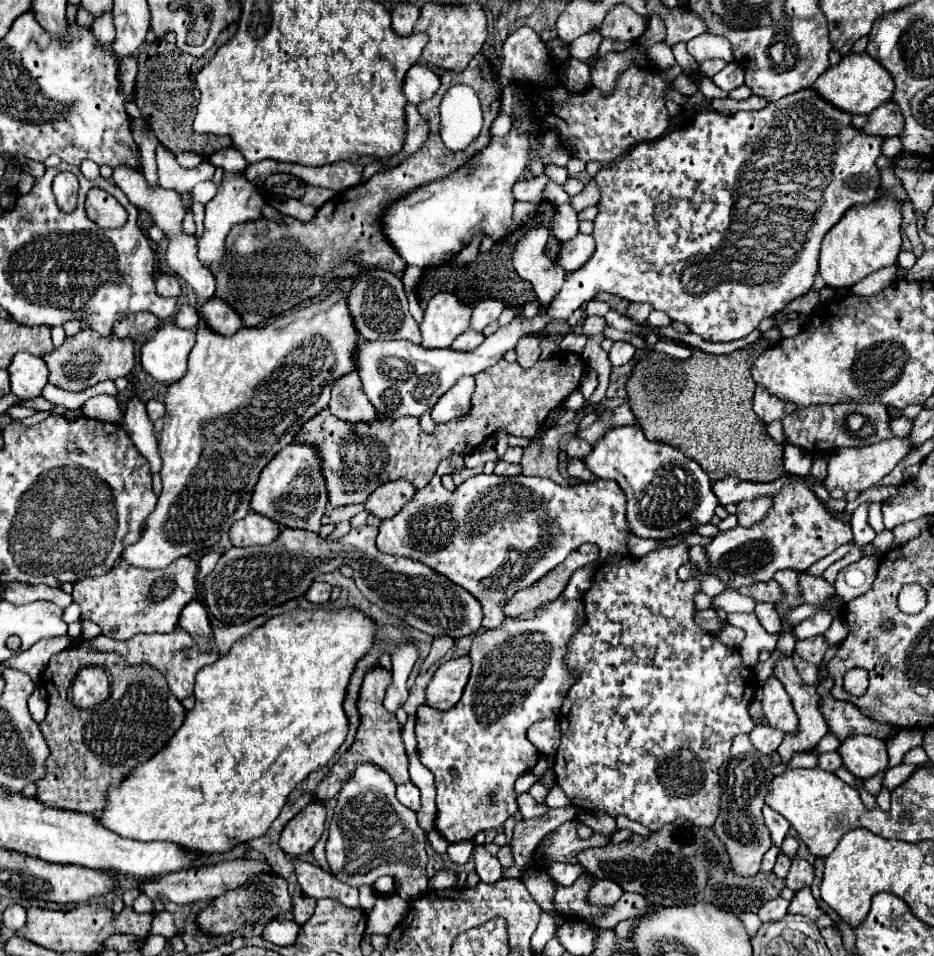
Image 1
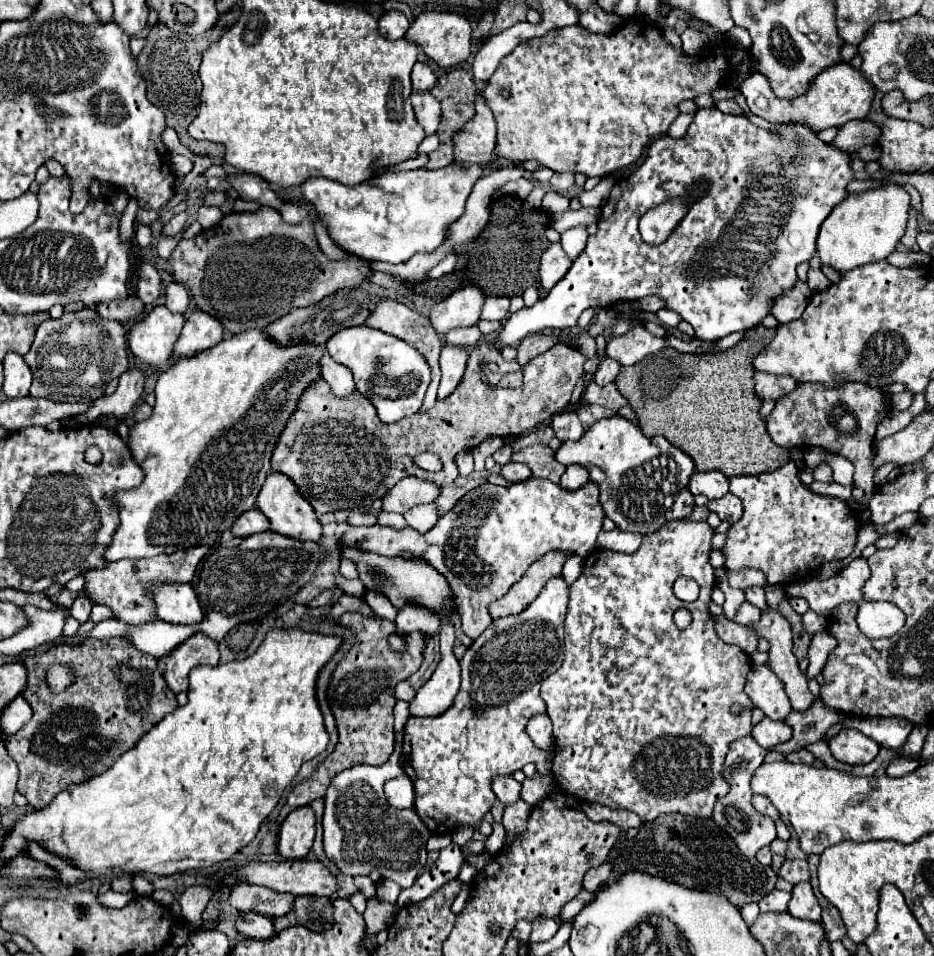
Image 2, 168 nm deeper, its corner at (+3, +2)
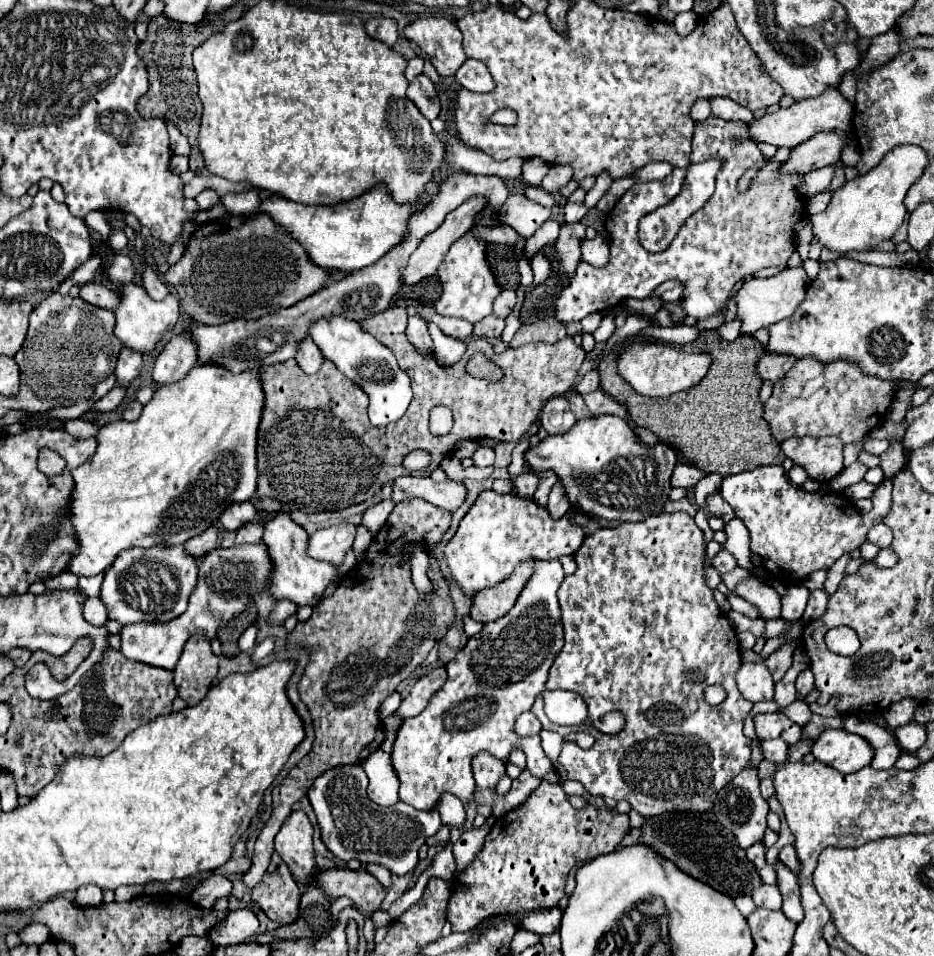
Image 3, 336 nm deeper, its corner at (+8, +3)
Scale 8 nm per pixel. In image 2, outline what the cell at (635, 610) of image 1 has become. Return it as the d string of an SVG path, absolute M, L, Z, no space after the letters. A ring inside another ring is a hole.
M673 520L673 522L667 522L665 526L661 526L661 530L653 532L653 534L645 534L643 542L635 554L621 554L621 552L613 552L613 550L605 550L605 548L595 548L593 554L589 554L585 558L583 574L569 586L571 594L569 594L569 608L567 608L567 620L565 620L565 660L563 660L561 668L555 674L551 674L549 678L545 678L545 682L541 684L541 698L547 708L545 714L553 722L553 736L555 736L553 778L563 792L573 794L575 798L585 800L585 802L597 802L597 804L603 804L609 808L631 810L643 822L649 822L649 820L653 820L661 814L667 814L667 812L681 812L681 814L689 814L689 816L697 816L697 818L709 818L713 814L715 802L727 794L729 784L723 778L725 756L729 752L731 742L735 742L737 738L741 738L745 734L751 734L751 728L753 728L751 726L753 702L743 692L745 676L751 670L751 660L739 646L731 646L719 638L719 634L715 632L713 616L709 614L709 608L707 608L707 604L711 600L711 590L715 586L715 570L709 562L711 538L713 538L713 530L709 528L707 522ZM679 576L693 578L701 586L701 594L699 594L697 602L687 604L687 602L681 602L675 598L673 582ZM677 608L687 608L691 612L691 624L685 630L677 628L673 622L673 614ZM735 702L743 706L743 712L739 716L733 716L729 710L729 706Z

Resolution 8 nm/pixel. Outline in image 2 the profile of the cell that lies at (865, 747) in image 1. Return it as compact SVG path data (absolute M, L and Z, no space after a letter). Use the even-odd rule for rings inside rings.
M841 730L827 744L833 758L849 766L865 766L879 754L879 744L859 730Z

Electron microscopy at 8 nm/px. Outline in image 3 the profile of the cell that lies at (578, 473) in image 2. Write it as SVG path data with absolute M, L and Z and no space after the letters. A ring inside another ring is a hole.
M556 481L550 491L550 497L548 497L548 509L550 509L552 517L562 517L568 511L568 507L570 507L570 501L564 491L564 485L562 485L562 481Z

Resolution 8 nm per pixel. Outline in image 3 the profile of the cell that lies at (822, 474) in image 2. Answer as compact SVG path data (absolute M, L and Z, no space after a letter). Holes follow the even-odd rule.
M794 437L782 441L780 447L784 455L804 467L814 481L826 483L842 471L844 443L836 437Z

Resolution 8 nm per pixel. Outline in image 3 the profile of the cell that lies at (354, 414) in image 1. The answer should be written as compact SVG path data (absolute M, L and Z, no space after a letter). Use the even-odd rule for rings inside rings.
M308 337L308 341L304 341L304 345L300 345L300 353L296 355L298 365L306 371L306 373L316 373L322 363L324 363L324 355L320 353L320 349L314 345L314 341Z

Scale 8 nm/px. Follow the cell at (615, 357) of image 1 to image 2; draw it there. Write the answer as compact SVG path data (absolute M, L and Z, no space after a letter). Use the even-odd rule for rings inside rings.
M605 358L603 360L603 364L599 366L599 370L595 372L595 384L597 386L605 386L605 384L609 384L609 382L613 382L615 380L615 376L619 374L619 364L615 362L615 360L609 360L609 358Z

